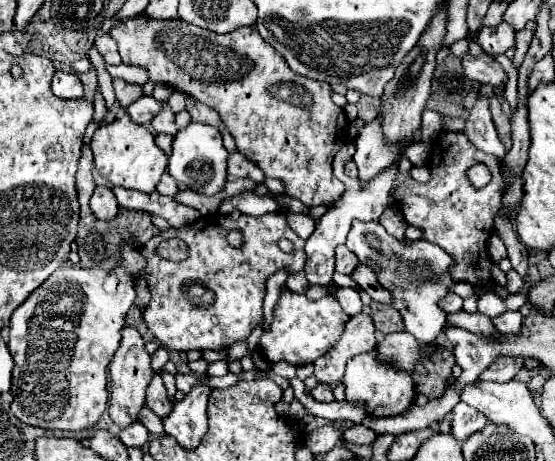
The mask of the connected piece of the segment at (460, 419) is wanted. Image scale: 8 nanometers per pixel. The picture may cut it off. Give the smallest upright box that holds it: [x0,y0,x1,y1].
[452,402,486,444]

